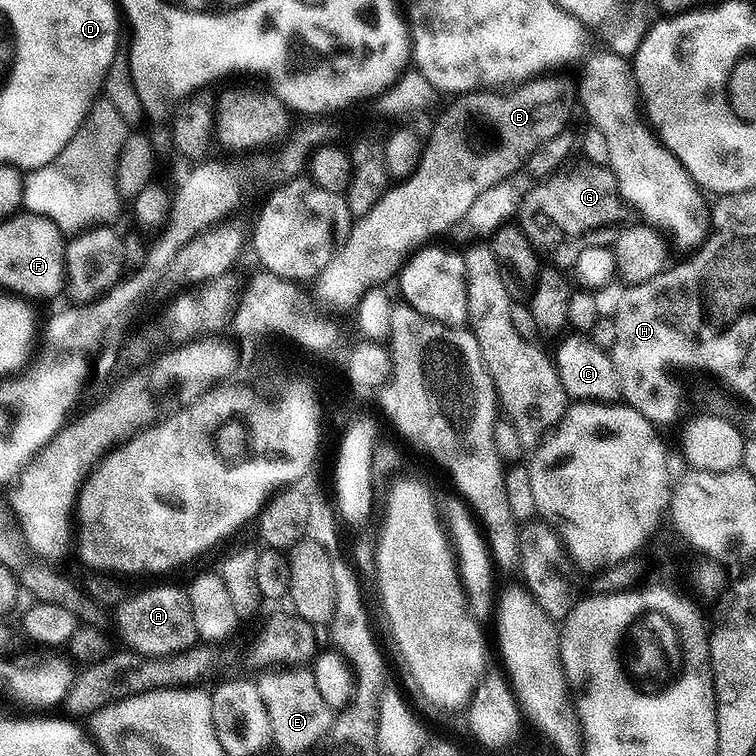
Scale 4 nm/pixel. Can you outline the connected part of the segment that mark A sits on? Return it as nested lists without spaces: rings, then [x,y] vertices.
[[[181,585],[152,586],[117,605],[118,628],[131,651],[145,656],[167,656],[197,643],[194,610],[190,610],[188,591]]]

